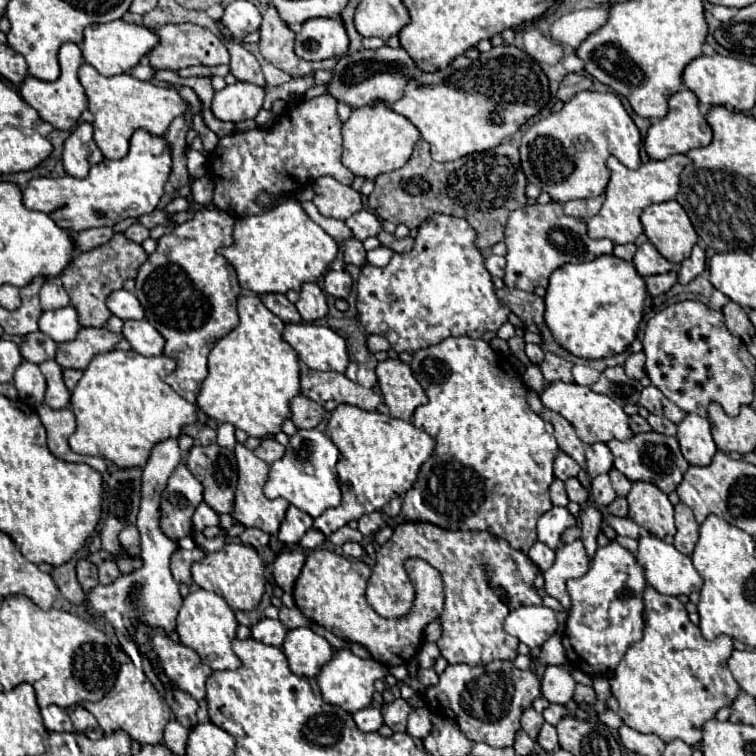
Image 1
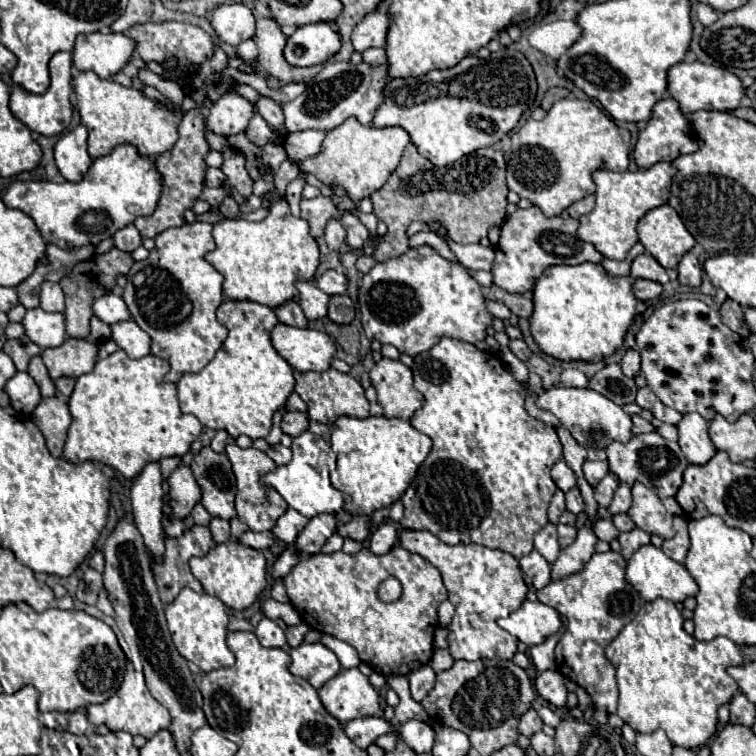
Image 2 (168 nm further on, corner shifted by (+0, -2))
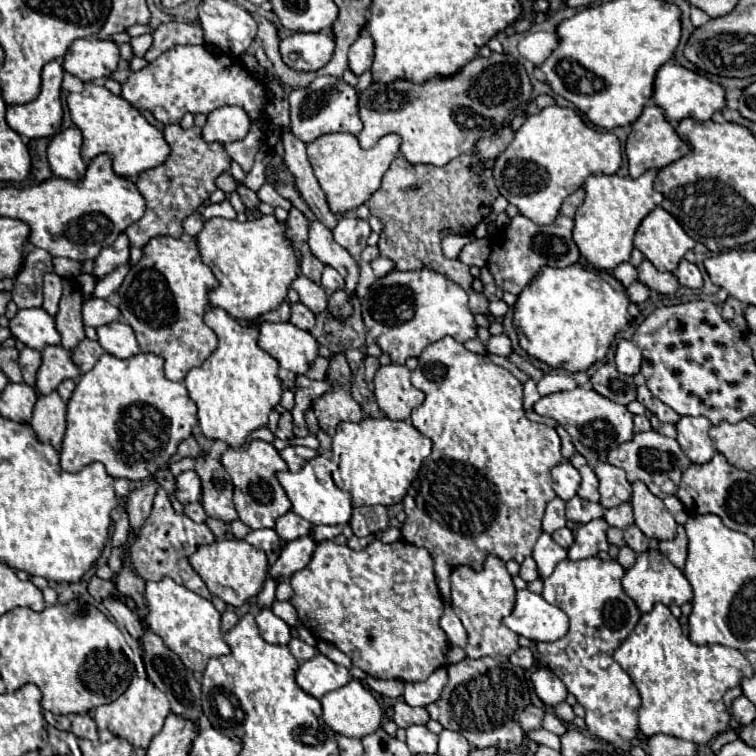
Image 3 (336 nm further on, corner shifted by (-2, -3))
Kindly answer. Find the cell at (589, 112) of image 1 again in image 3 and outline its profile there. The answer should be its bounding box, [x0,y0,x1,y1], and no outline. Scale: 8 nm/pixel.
[493,105,621,225]

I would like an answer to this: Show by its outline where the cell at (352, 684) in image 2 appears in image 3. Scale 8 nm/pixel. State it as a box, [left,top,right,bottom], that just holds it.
[321,679,383,737]

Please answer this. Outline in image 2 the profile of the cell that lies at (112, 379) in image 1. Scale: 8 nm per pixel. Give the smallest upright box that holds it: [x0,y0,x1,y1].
[63,350,203,478]

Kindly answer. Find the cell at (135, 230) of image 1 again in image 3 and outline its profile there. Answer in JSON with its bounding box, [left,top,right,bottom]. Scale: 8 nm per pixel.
[93,233,129,279]

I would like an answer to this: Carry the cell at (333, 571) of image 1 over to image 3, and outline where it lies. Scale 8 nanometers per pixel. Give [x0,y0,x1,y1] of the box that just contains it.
[289,539,447,681]

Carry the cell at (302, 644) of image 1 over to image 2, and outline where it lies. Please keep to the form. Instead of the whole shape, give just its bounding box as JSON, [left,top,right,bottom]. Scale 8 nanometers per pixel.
[289,642,341,690]

